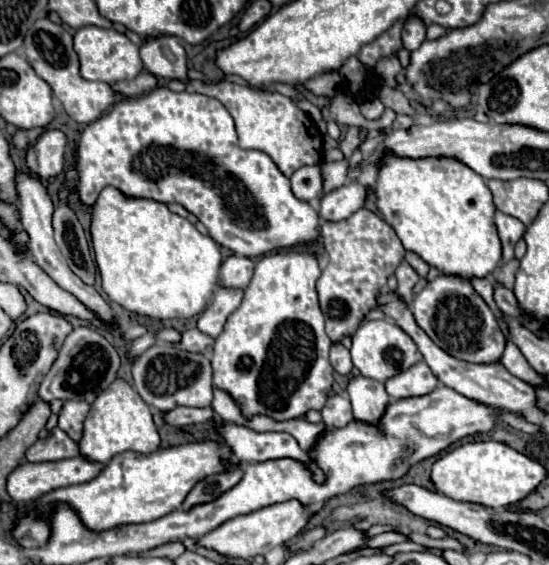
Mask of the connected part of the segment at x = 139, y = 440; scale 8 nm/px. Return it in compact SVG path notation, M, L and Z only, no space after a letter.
M118 378L114 380L114 384L110 384L110 388L106 388L106 392L102 392L102 396L98 396L98 400L94 400L84 422L84 436L78 446L88 460L106 464L110 456L126 450L134 450L140 454L156 452L160 446L160 436L154 426L150 406L142 400L142 396L138 396L138 392L134 392L134 388L126 380Z

